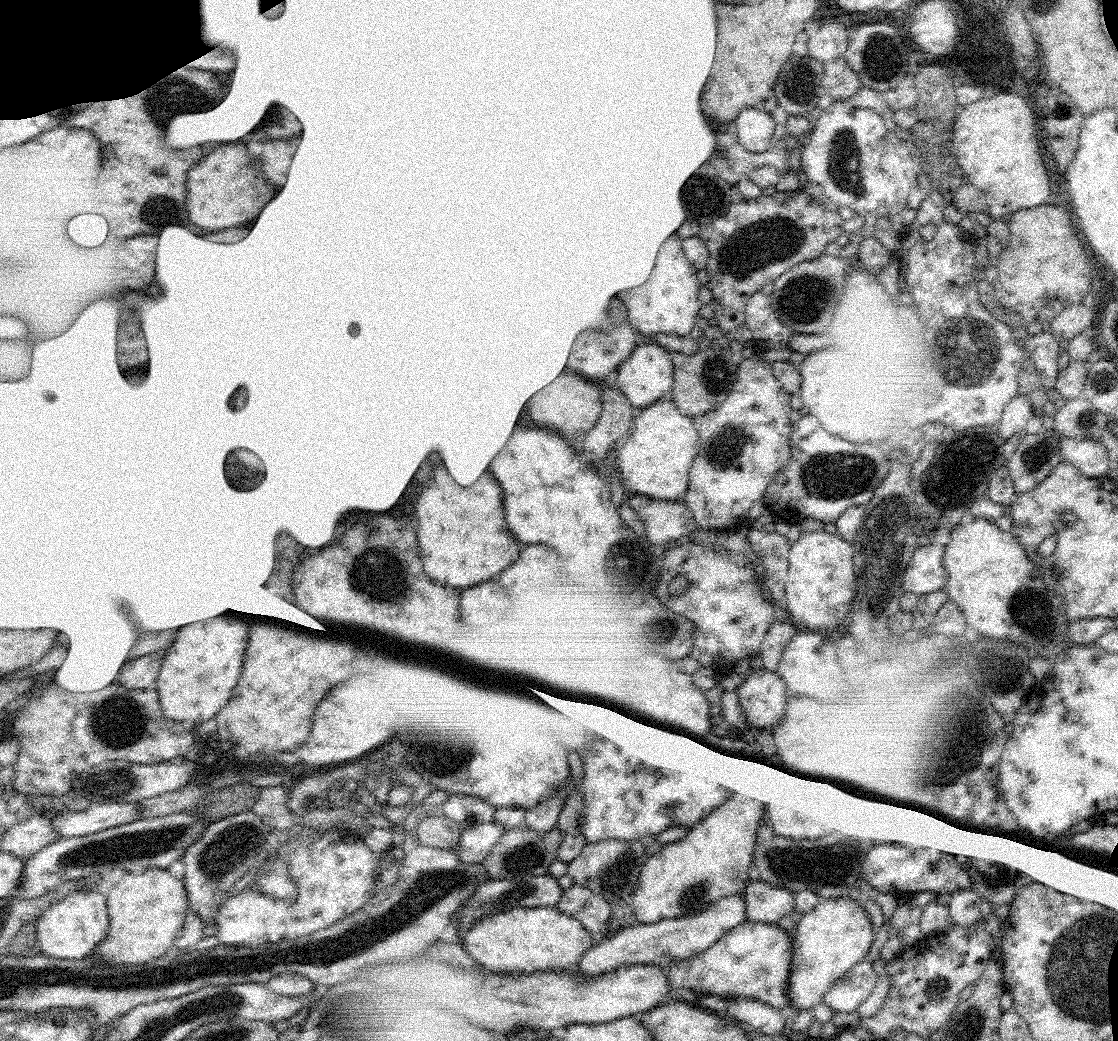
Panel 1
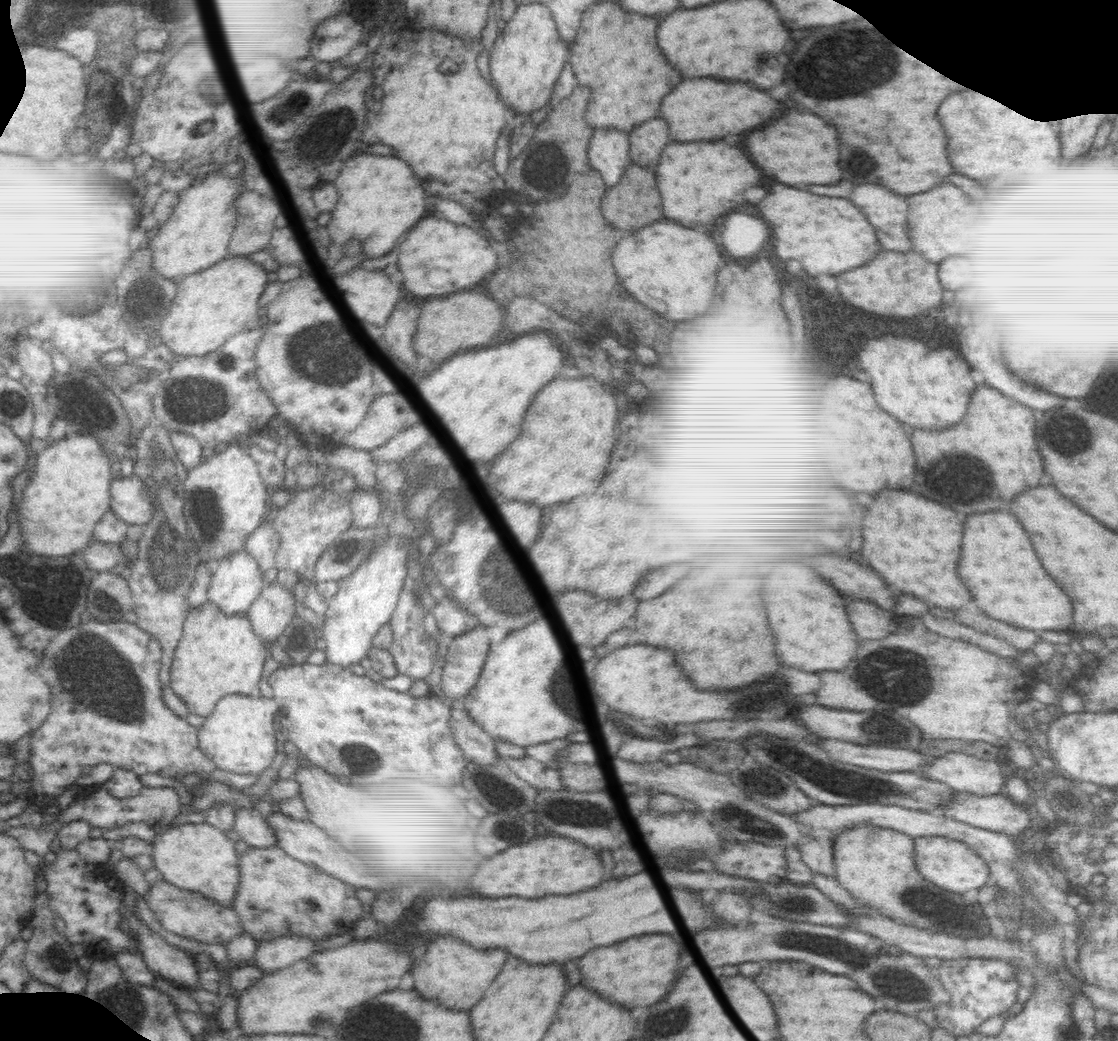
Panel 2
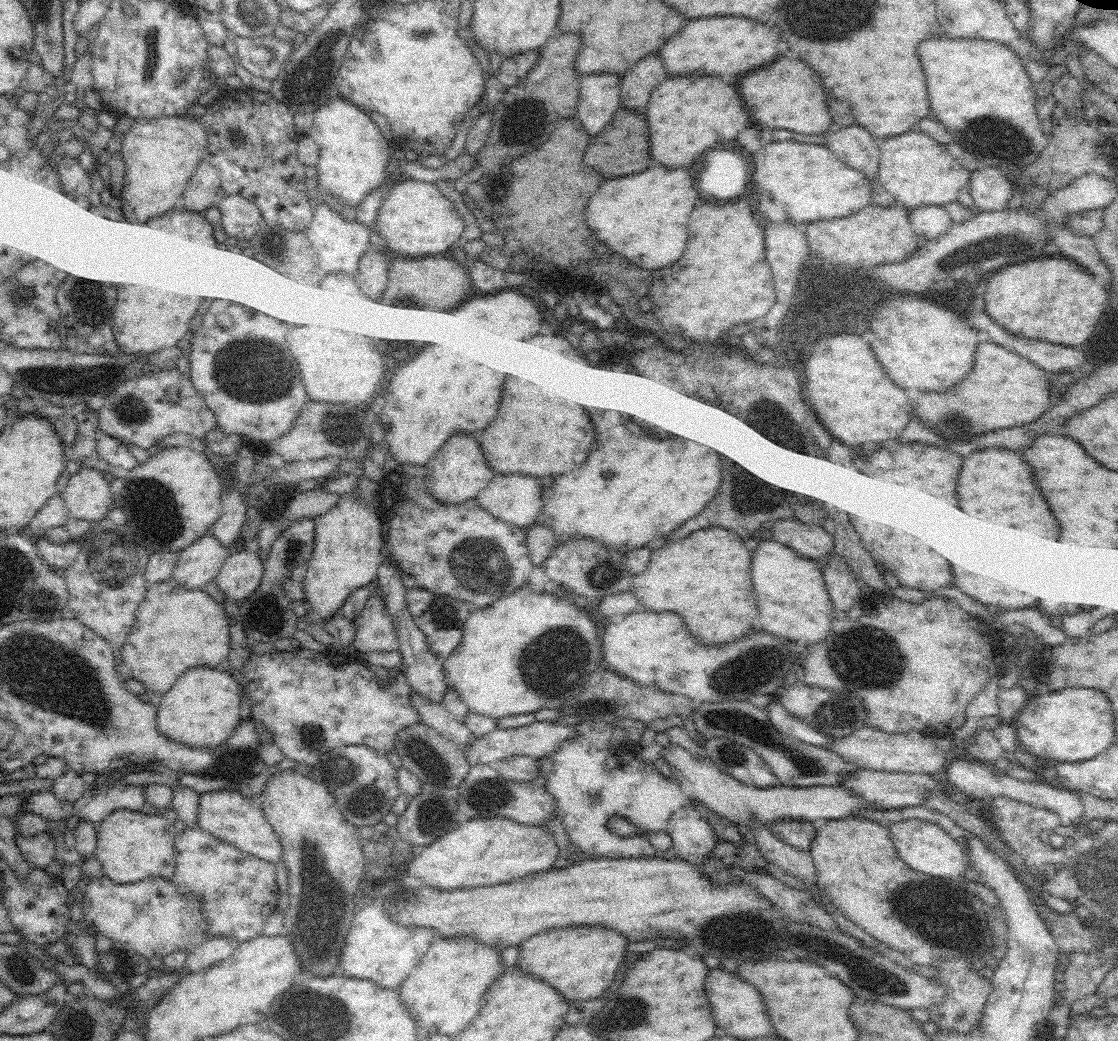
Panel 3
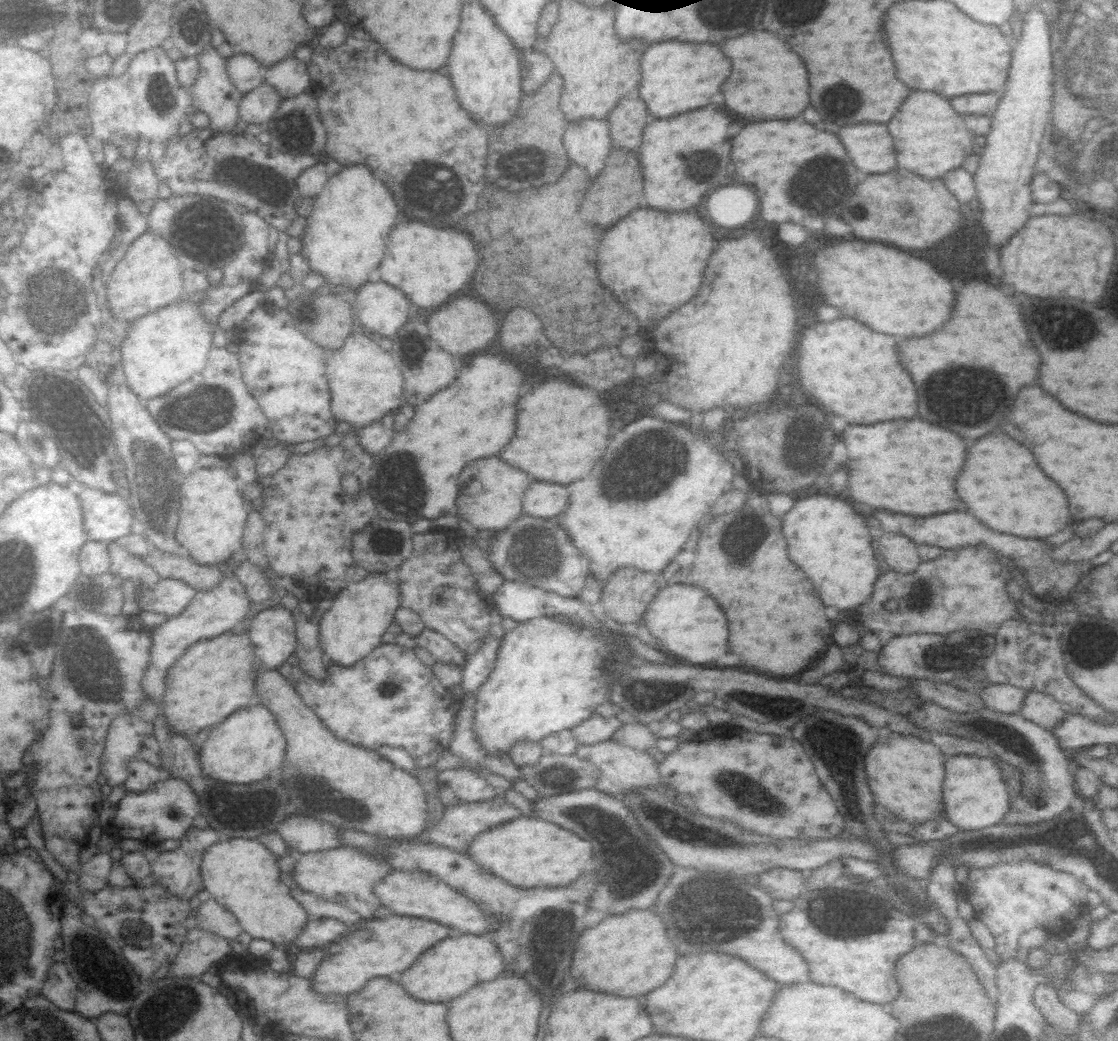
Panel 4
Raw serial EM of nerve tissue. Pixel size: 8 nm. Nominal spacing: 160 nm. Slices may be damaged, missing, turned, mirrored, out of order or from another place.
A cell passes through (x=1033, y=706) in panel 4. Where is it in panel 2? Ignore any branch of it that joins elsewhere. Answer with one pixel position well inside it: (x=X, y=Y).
(x=969, y=775)

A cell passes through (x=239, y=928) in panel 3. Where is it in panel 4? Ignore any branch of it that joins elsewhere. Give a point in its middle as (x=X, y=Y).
(x=346, y=875)

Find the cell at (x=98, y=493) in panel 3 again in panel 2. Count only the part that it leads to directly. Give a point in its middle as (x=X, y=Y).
(x=129, y=501)

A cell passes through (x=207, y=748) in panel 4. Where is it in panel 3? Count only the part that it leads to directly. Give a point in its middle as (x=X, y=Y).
(x=202, y=709)

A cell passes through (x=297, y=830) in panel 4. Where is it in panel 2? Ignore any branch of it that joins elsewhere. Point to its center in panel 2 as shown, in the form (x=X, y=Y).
(x=253, y=828)

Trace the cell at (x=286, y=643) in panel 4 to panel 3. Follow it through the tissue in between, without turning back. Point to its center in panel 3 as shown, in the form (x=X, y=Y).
(x=242, y=573)

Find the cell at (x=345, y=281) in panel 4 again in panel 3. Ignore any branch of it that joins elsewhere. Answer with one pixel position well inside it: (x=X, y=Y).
(x=353, y=150)

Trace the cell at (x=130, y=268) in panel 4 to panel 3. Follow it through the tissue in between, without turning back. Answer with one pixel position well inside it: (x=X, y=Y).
(x=159, y=154)

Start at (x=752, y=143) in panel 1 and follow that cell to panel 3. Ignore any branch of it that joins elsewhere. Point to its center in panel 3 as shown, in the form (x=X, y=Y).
(x=253, y=11)

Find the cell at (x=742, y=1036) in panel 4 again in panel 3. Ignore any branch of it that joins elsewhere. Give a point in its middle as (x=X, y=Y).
(x=661, y=1010)

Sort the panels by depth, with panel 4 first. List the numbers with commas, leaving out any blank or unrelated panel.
4, 1, 2, 3

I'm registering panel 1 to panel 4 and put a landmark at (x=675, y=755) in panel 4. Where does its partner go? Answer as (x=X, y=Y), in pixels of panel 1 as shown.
(x=383, y=852)

